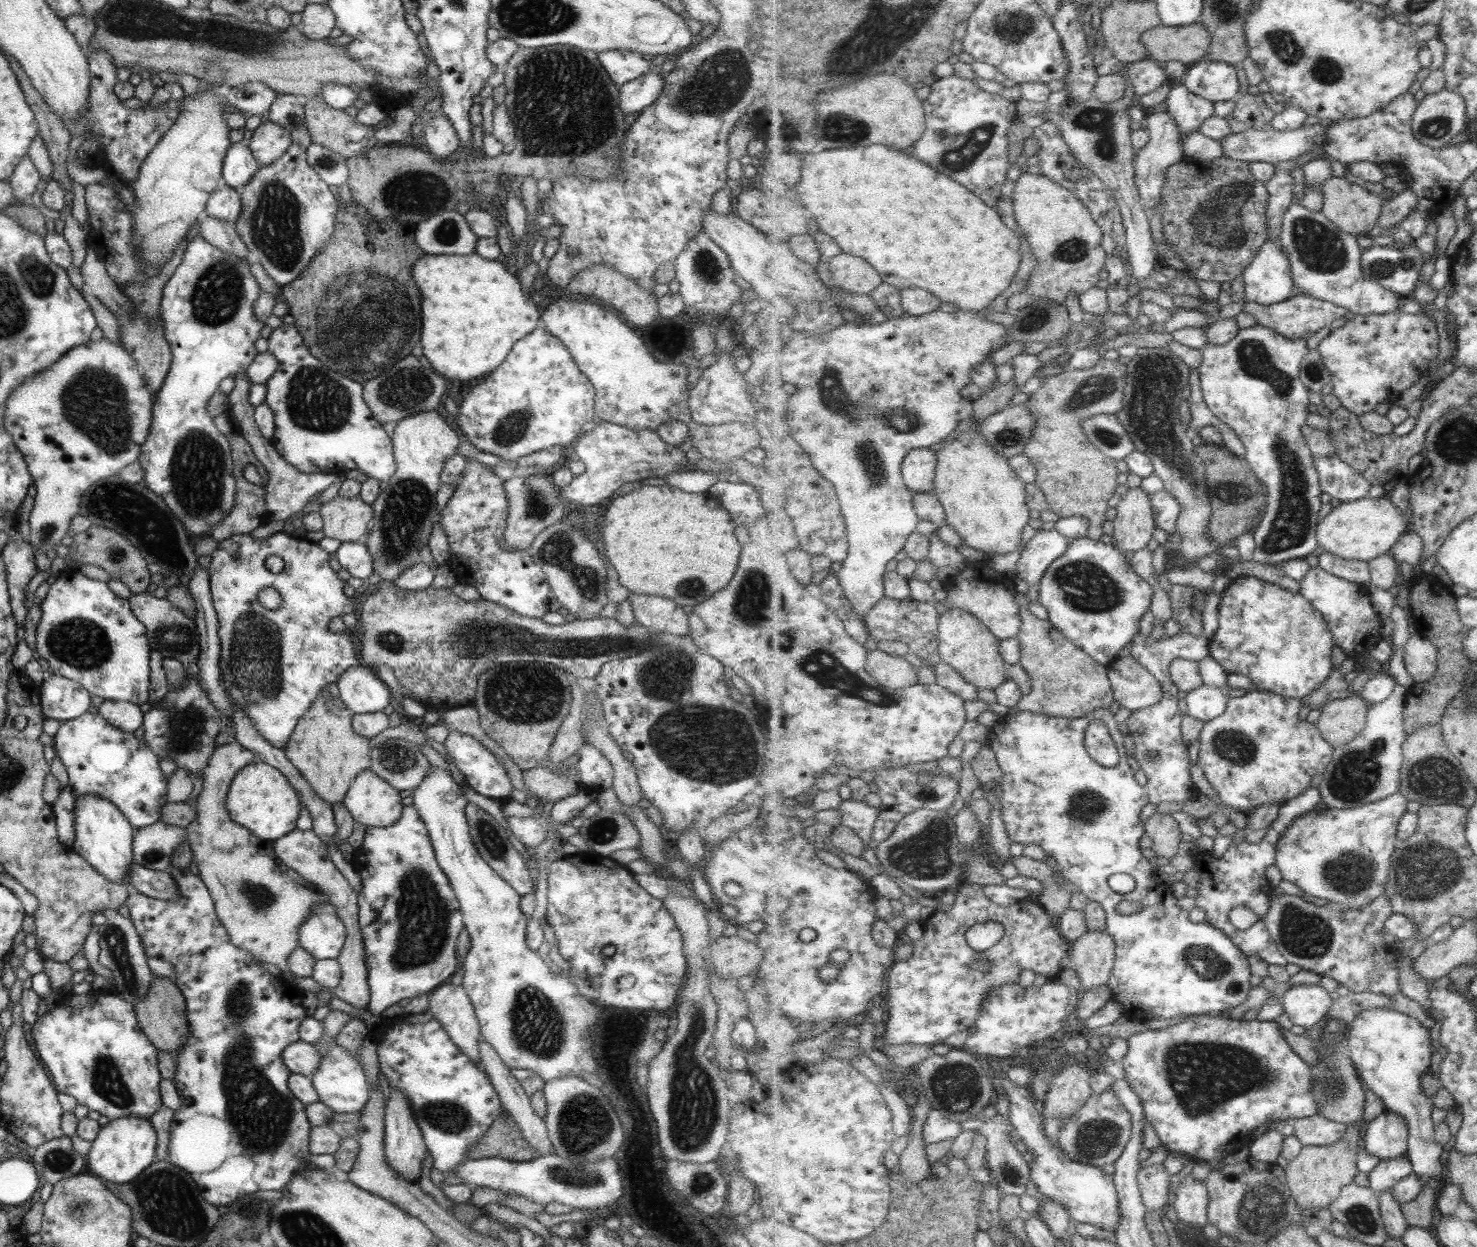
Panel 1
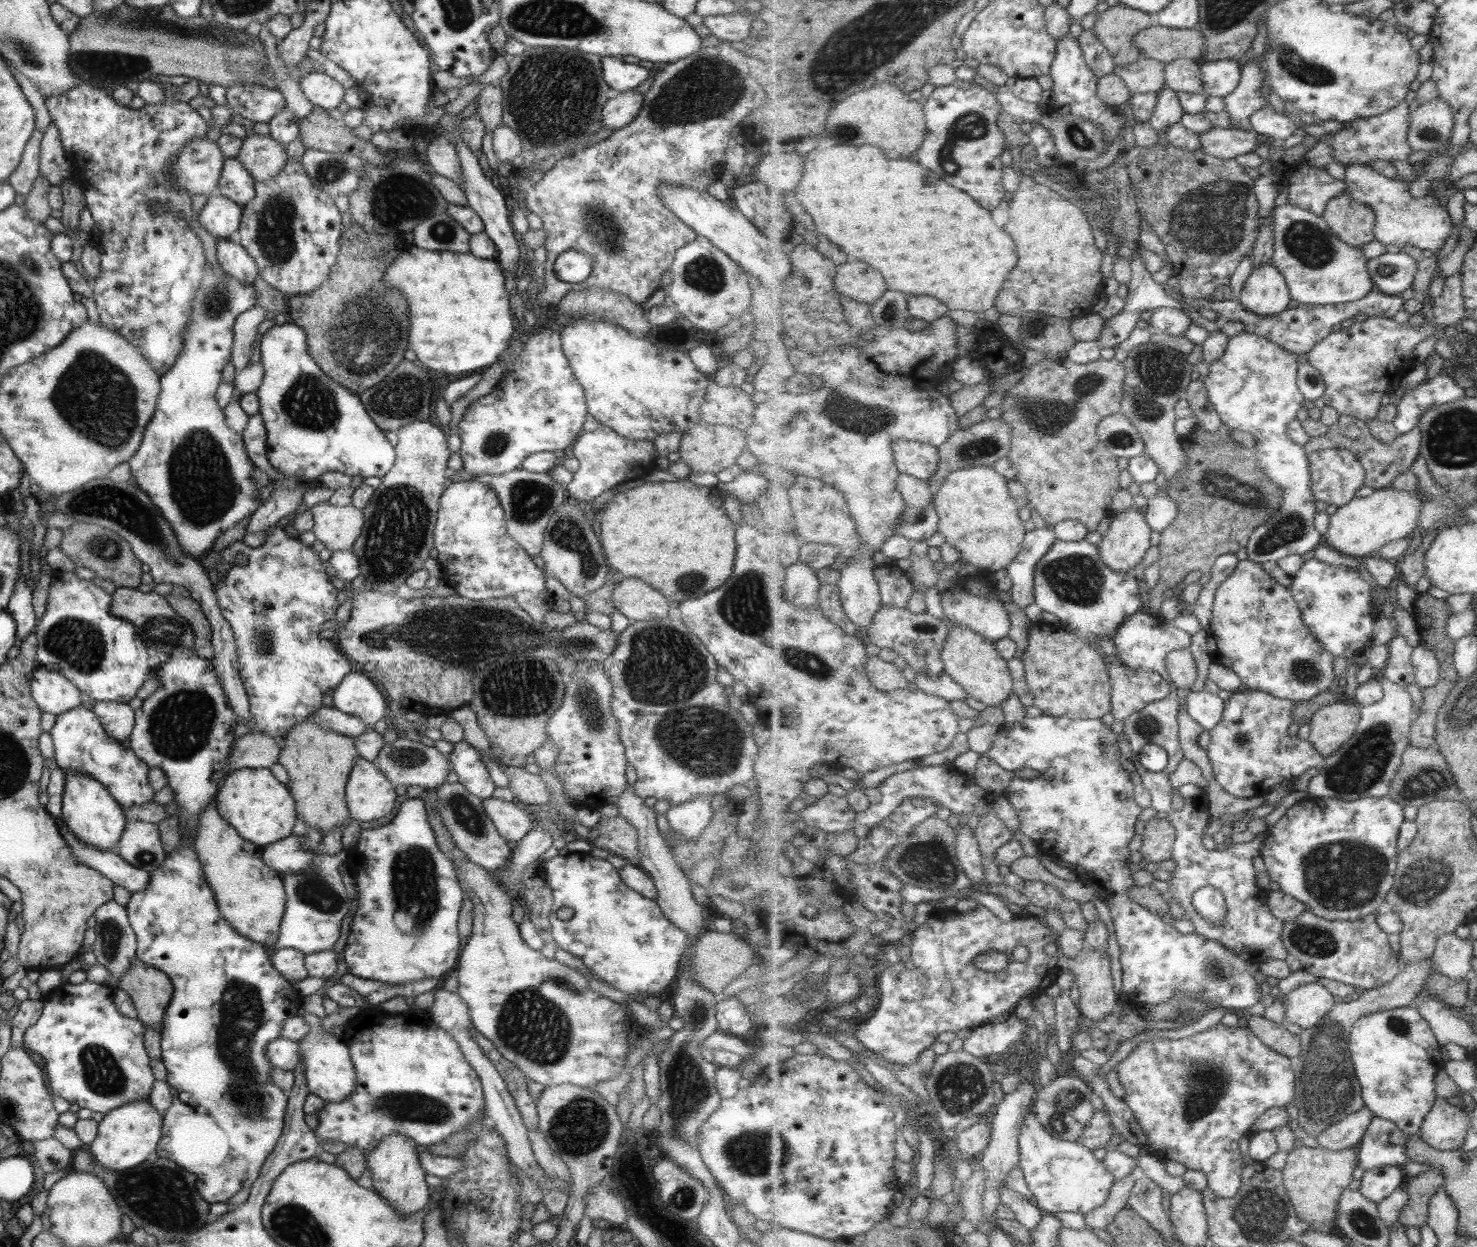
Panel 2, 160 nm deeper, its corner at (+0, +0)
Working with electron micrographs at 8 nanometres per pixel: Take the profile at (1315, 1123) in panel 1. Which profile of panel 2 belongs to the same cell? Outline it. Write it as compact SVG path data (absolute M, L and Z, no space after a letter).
M1366 1106L1363 1110L1346 1116L1341 1123L1323 1132L1321 1137L1317 1137L1317 1141L1321 1147L1332 1151L1359 1146L1372 1124L1373 1117L1375 1114Z

